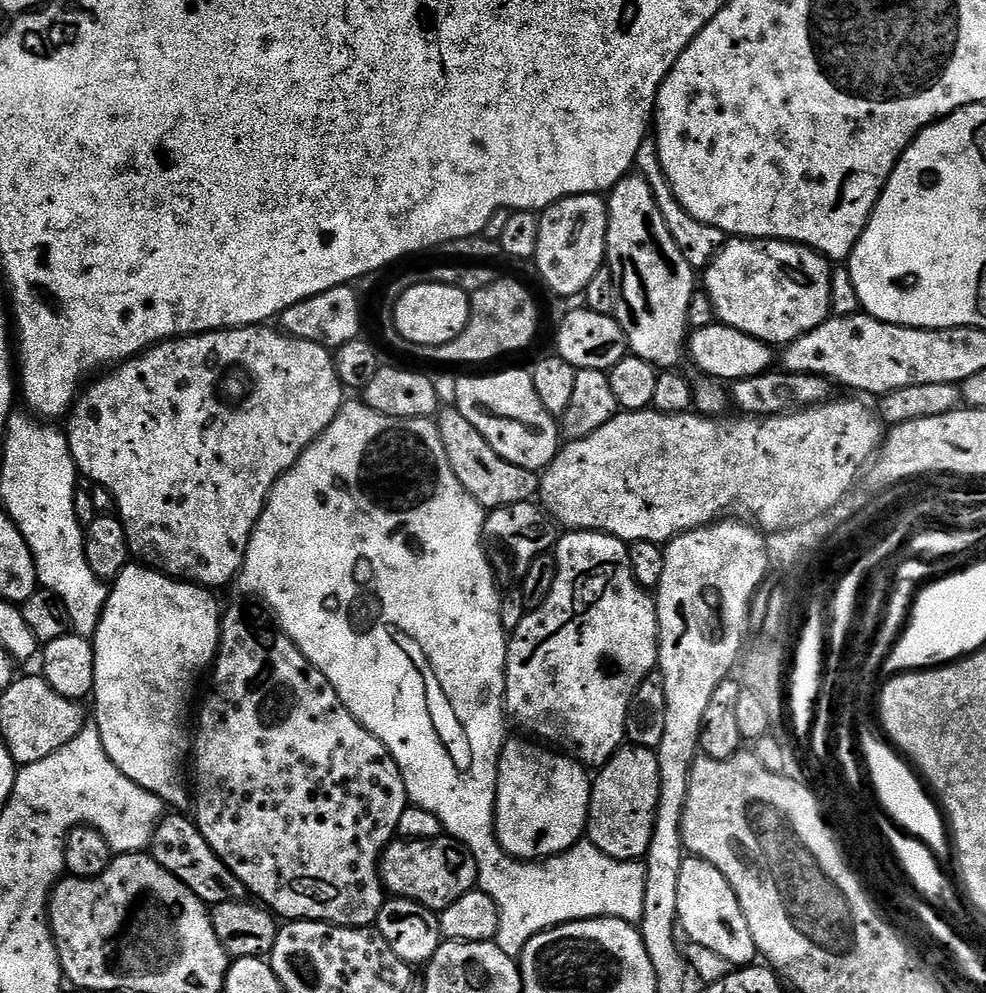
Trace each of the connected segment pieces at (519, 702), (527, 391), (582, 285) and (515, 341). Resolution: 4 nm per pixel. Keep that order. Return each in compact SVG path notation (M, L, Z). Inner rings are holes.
M565 531L554 545L556 558L556 577L550 586L550 594L536 608L525 611L522 622L510 633L508 642L508 661L506 662L506 690L504 691L504 711L509 717L516 719L520 728L525 728L537 741L559 750L563 755L572 757L589 770L599 770L604 767L612 755L619 752L625 743L626 714L632 701L632 695L638 686L648 676L657 671L660 659L660 631L653 597L639 582L632 577L632 567L628 557L629 545L617 536L605 532L574 532Z
M508 368L493 376L464 376L456 384L454 407L494 446L506 462L540 474L562 447L557 417L551 416L534 390L531 371Z
M600 194L590 196L567 196L557 204L543 209L539 217L538 250L534 265L540 271L544 284L560 296L579 297L588 287L590 278L605 267L608 247L608 206Z
M496 279L490 286L471 293L469 306L469 318L462 334L454 342L423 349L422 356L440 364L484 364L507 352L522 351L536 336L536 323L540 320L536 300L516 280Z

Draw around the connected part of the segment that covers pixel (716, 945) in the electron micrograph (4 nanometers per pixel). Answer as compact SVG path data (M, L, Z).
M686 858L682 862L682 870L678 870L678 928L689 937L691 943L706 946L706 950L714 950L729 966L748 966L757 959L754 934L750 934L750 925L746 923L746 914L742 914L742 906L738 906L738 898L710 862L695 858Z

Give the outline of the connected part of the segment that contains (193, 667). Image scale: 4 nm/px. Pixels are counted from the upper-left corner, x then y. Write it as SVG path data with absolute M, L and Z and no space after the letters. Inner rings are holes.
M130 562L117 574L115 580L111 581L108 588L108 601L102 610L102 618L96 627L96 635L91 637L92 649L94 650L94 686L92 687L91 699L96 700L96 720L94 726L102 738L102 746L126 774L138 786L142 786L146 791L153 792L157 798L164 801L165 805L174 807L176 810L184 810L190 804L190 788L184 785L184 768L186 772L186 761L190 756L190 720L188 724L188 703L192 700L192 691L196 688L196 679L200 675L207 673L212 665L216 663L216 652L220 648L220 621L222 619L222 607L215 600L213 593L209 589L198 585L189 584L182 580L174 580L170 576L165 576L163 572L157 572L155 568L149 568L139 562Z

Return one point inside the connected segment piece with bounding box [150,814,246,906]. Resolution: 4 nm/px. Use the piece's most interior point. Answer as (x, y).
(177, 845)

